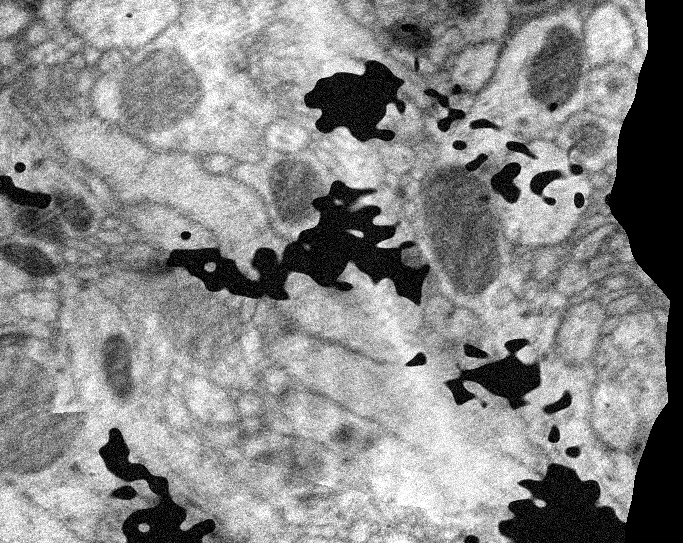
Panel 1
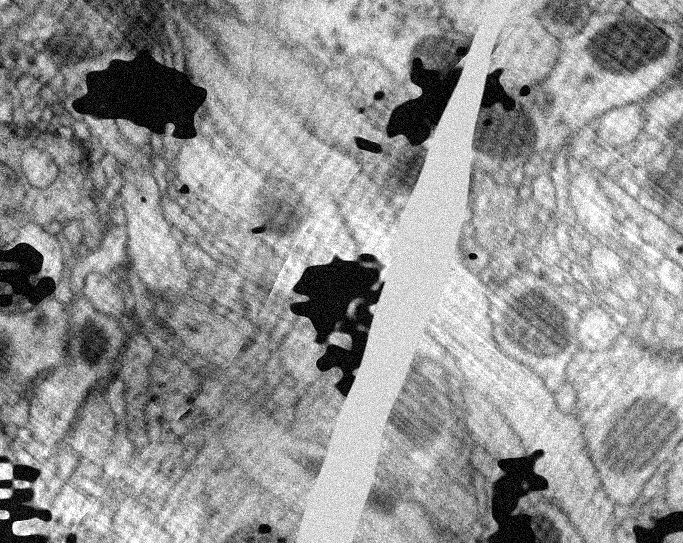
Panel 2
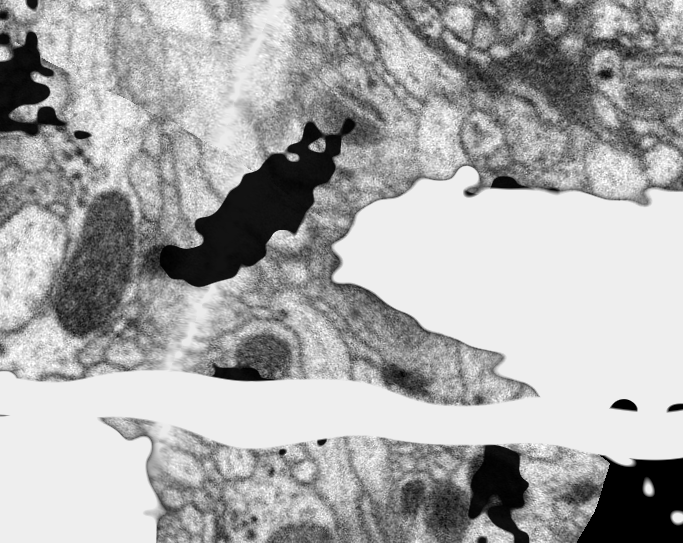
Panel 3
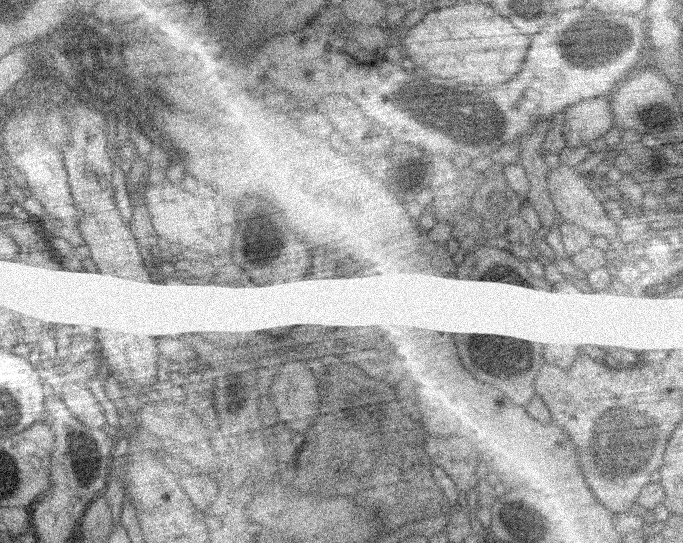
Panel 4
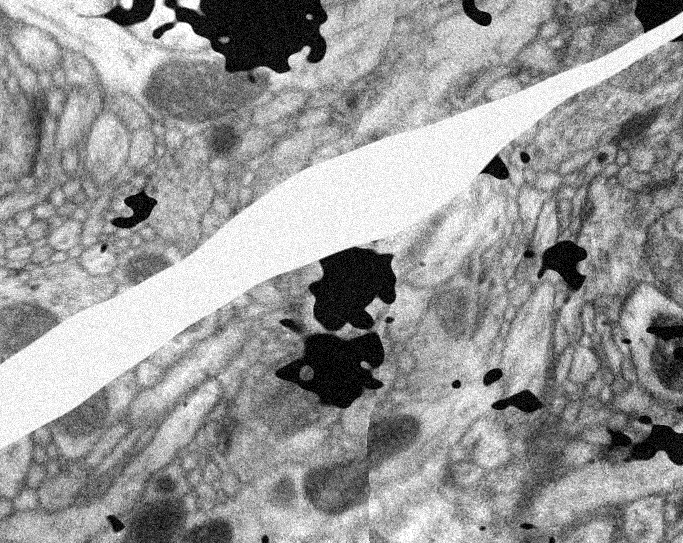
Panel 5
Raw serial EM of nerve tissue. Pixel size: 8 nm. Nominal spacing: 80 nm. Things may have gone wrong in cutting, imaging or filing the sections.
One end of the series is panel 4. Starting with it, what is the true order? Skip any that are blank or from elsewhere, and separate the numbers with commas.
4, 2, 1, 3, 5

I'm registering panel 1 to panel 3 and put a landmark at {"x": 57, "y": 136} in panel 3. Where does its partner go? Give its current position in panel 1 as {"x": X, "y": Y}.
{"x": 554, "y": 301}

